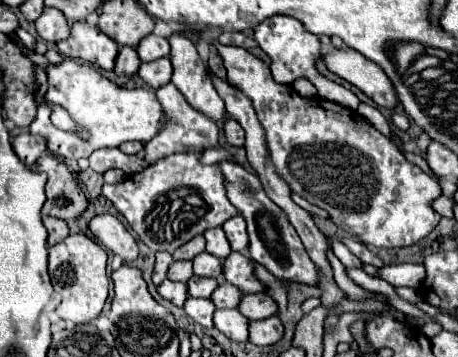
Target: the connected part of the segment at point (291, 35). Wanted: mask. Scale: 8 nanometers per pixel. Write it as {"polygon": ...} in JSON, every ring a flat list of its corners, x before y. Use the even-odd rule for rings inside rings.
{"polygon":[[271,16,271,18,263,20,263,24,259,24,255,28,255,40,257,40,259,48,271,58,271,72,273,72,275,82,291,84,295,78,303,76,303,78,307,78,317,88,317,92,319,92,321,98,337,102,337,104,341,104,341,106,345,106,349,110,357,108,359,98,351,90,335,84,333,80,325,78,317,70,315,64,317,64,317,58,321,56,321,52,319,52,319,38,315,34,307,32,301,22,297,22,291,16]]}

